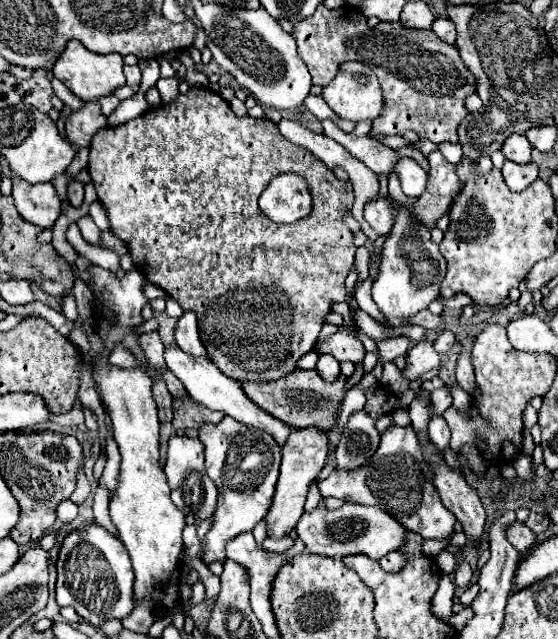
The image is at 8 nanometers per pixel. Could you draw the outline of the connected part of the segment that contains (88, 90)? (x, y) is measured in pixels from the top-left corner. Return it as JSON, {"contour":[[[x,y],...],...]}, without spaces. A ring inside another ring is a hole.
{"contour":[[[72,39],[72,43],[68,43],[68,47],[64,49],[64,55],[60,55],[60,59],[56,61],[52,73],[78,99],[82,99],[84,103],[88,103],[88,101],[100,99],[104,95],[112,95],[116,89],[120,89],[126,83],[122,67],[124,67],[122,55],[96,55],[96,53],[84,49],[82,43],[76,43],[76,39]]]}

